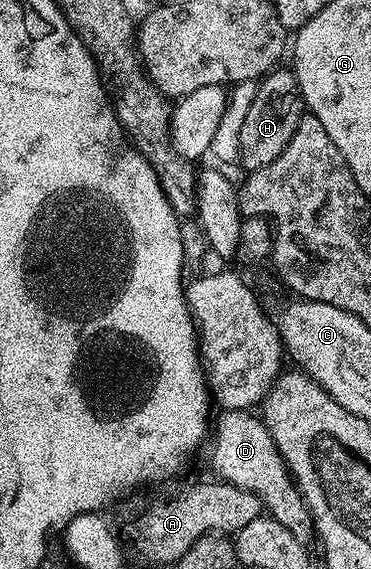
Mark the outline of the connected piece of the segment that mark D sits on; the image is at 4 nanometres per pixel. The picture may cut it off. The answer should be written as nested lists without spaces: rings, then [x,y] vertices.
[[[250,410],[223,411],[221,415],[213,425],[209,441],[210,464],[218,471],[217,479],[254,492],[262,500],[263,509],[280,526],[285,526],[302,544],[309,545],[316,536],[314,519],[265,424]]]

